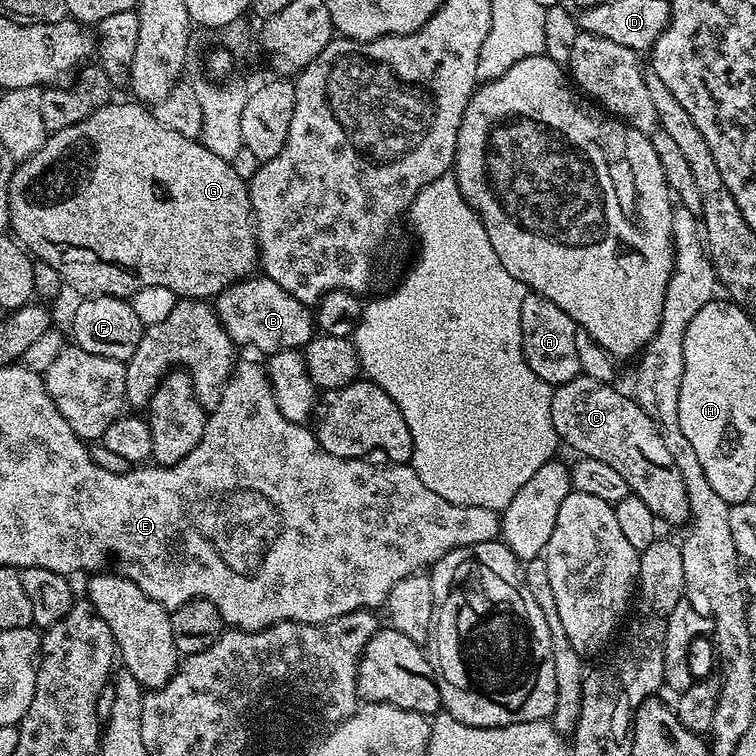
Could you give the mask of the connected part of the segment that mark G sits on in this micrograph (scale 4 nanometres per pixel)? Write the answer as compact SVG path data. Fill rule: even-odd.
M139 102L116 103L106 103L98 110L94 110L94 114L82 118L82 122L74 122L74 126L66 126L66 130L51 133L42 150L38 150L38 154L17 163L8 187L10 206L8 223L15 239L19 240L35 259L50 262L50 266L58 270L65 285L69 289L81 292L79 295L84 298L90 296L132 298L135 292L160 287L173 292L173 297L176 298L208 300L219 296L220 292L230 285L253 275L258 268L258 249L256 225L252 219L252 203L245 177L236 171L229 161L218 158L218 154L210 151L199 139L191 140L178 134L178 130L170 130L170 126L162 126L162 122L158 122L156 115L145 105Z

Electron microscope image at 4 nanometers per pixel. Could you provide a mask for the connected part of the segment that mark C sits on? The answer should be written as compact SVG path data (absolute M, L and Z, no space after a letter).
M583 374L575 376L570 382L558 384L553 387L552 401L550 402L550 418L554 422L554 430L561 441L564 440L580 456L598 458L611 466L618 474L622 474L631 495L642 498L646 506L661 521L668 524L683 525L689 519L688 495L686 494L686 482L682 482L682 474L678 466L674 466L674 457L670 450L666 450L666 442L658 430L658 426L638 406L631 395L619 392L611 383L595 381L594 378Z

